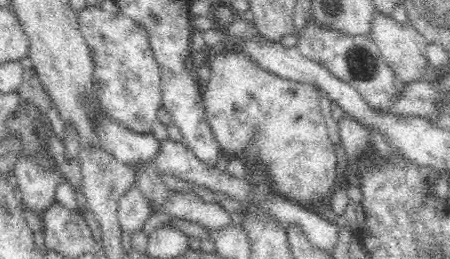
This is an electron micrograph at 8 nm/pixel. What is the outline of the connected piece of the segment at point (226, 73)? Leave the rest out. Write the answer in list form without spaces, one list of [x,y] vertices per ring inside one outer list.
[[[234,49],[224,54],[210,55],[207,66],[212,75],[201,84],[201,102],[205,111],[205,120],[208,122],[217,146],[222,151],[240,155],[248,146],[254,146],[260,154],[262,164],[272,186],[280,196],[302,204],[330,201],[330,196],[338,185],[336,168],[335,145],[330,140],[328,125],[320,113],[320,104],[314,85],[306,82],[290,82],[276,75],[256,68],[250,58]]]

